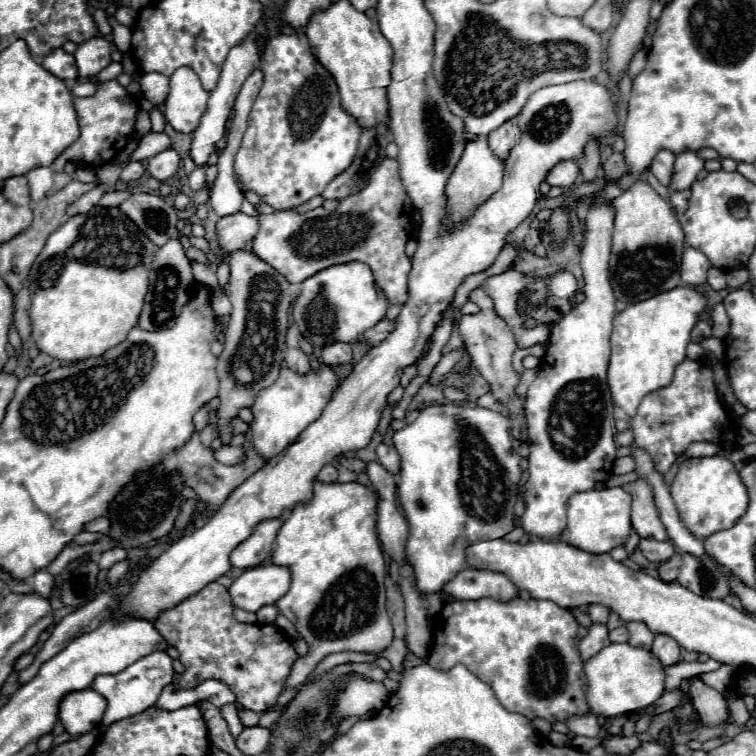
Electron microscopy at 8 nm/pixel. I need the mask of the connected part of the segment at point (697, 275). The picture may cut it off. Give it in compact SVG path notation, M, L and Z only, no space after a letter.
M685 247L683 251L683 263L681 263L681 281L687 285L701 285L707 281L707 271L709 271L711 263L709 259L693 249L693 247Z

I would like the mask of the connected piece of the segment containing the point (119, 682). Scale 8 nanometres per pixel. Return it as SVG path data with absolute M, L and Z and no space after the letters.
M155 651L139 661L135 661L133 665L129 665L127 669L123 669L121 673L115 675L99 675L93 681L93 689L99 691L105 699L107 699L107 711L103 715L101 721L101 731L104 733L109 725L113 725L115 721L139 715L143 711L147 711L149 707L155 705L155 699L159 699L161 691L165 685L171 683L173 679L173 659L165 653L165 651Z

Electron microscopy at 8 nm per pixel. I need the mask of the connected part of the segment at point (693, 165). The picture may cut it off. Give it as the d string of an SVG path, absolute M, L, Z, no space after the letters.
M683 151L675 159L675 171L669 183L669 191L681 191L691 187L697 173L703 169L703 161L695 155L695 151Z

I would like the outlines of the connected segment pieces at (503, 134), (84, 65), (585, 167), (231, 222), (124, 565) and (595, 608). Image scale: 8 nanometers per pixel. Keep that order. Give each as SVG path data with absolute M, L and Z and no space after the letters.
M513 121L503 123L503 127L491 131L487 135L489 141L489 149L495 153L497 159L507 159L511 147L519 141L519 127L515 127Z
M103 37L87 39L81 45L77 45L75 61L79 79L95 77L101 69L105 69L111 63L111 43L105 41Z
M591 139L583 151L583 155L579 157L579 169L585 181L593 181L597 177L597 171L601 167L601 153L599 153L599 143L595 139Z
M241 211L221 217L215 227L219 249L223 253L233 253L237 249L243 249L255 237L257 229L259 229L257 217L249 217Z
M127 559L121 561L121 563L115 563L115 565L109 569L109 573L107 573L107 583L109 583L109 585L117 585L117 583L127 575L127 571L129 571L129 561L127 561Z
M589 605L589 617L593 623L607 623L609 609L605 605Z

